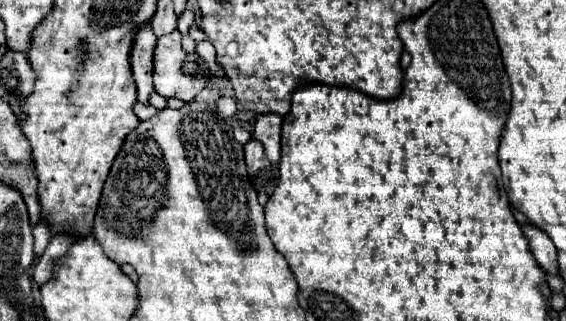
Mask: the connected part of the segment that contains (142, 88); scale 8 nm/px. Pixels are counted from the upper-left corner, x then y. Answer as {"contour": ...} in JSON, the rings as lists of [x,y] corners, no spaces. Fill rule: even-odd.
{"contour":[[[143,25],[143,29],[135,35],[133,51],[131,51],[131,67],[133,77],[137,83],[137,97],[141,103],[149,105],[151,93],[155,93],[153,87],[153,49],[155,49],[157,37],[153,35],[149,25]]]}

